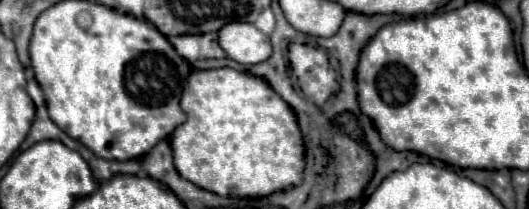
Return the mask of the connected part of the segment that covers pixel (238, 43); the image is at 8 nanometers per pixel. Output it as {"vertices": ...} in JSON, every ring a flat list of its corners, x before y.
{"vertices":[[230,22,218,30,218,44,228,58,240,64,258,64,272,54,270,40,254,24]]}

